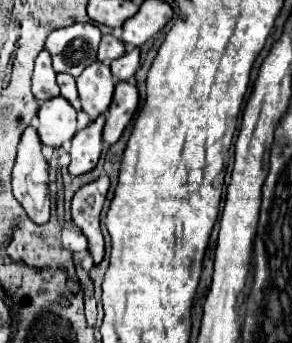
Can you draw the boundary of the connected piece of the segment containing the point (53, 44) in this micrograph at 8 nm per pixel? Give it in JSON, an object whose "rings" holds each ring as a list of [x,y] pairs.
{"rings":[[[74,23],[52,31],[44,49],[50,53],[56,73],[70,73],[72,77],[78,77],[96,61],[100,37],[100,29],[92,23]]]}

